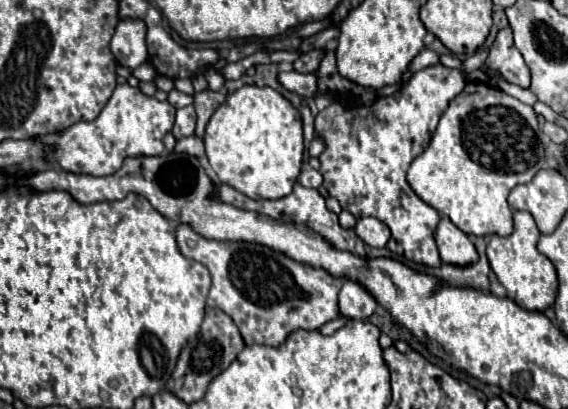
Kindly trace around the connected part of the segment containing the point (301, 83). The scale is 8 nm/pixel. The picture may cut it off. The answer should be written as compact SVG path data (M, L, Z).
M279 72L279 82L291 90L297 92L305 98L315 98L321 96L319 92L319 80L317 74L299 74L299 72Z

